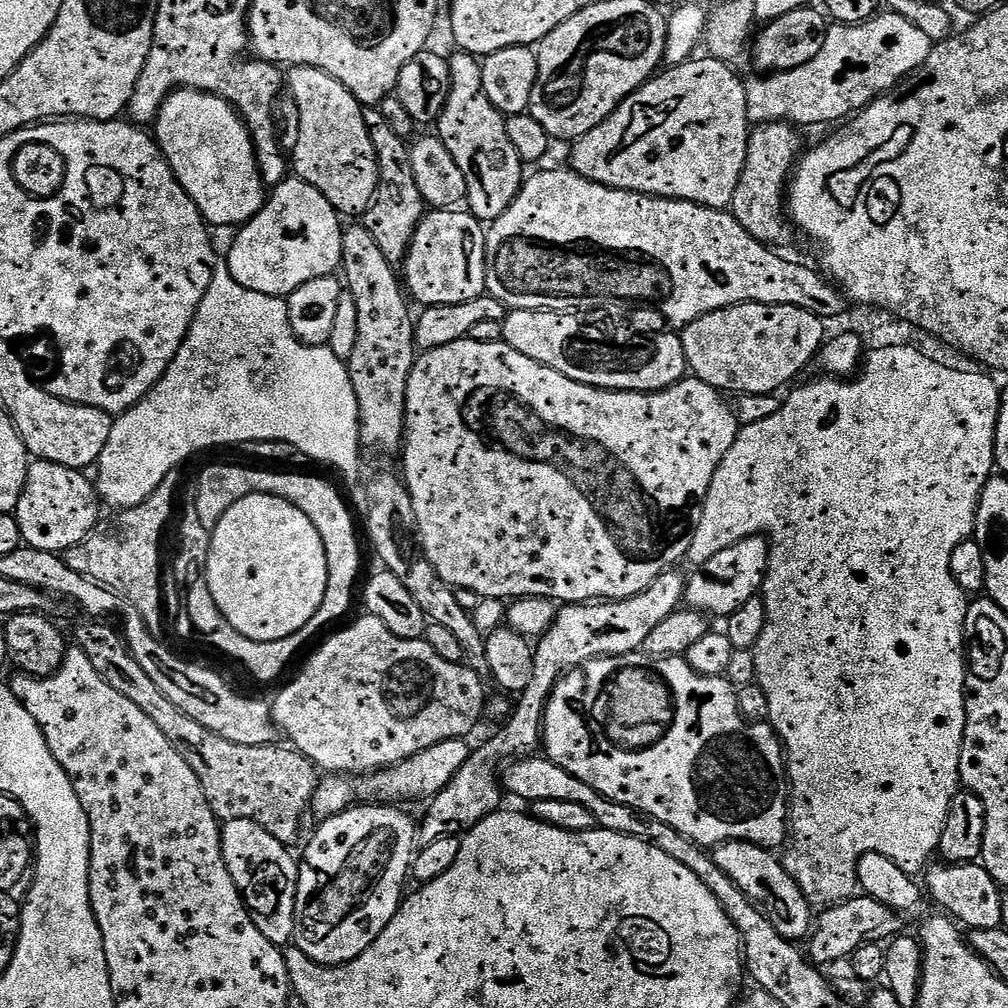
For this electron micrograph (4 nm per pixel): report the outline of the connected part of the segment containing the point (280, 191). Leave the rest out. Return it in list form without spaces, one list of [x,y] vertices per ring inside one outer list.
[[[285,178],[275,185],[262,210],[236,234],[226,257],[228,269],[234,282],[246,286],[246,290],[258,290],[258,294],[287,298],[298,286],[331,276],[341,267],[342,217],[310,182],[299,178]]]

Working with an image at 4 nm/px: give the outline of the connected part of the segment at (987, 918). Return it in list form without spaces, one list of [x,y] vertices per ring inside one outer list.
[[[945,862],[936,863],[933,863],[927,869],[928,888],[926,884],[926,892],[927,895],[928,892],[932,895],[933,902],[940,907],[937,909],[943,910],[951,919],[959,922],[965,929],[972,932],[994,930],[1001,927],[1002,898],[1005,893],[996,883],[996,879],[984,869],[983,863],[954,865]]]

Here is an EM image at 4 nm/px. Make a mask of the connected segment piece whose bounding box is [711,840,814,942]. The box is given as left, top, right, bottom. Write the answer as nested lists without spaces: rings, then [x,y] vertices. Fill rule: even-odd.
[[[728,840],[725,844],[717,844],[711,858],[726,875],[738,885],[748,899],[763,912],[764,916],[787,940],[800,942],[809,935],[814,925],[814,908],[808,903],[806,894],[798,886],[798,882],[784,867],[781,857],[769,849],[760,848],[745,840]]]

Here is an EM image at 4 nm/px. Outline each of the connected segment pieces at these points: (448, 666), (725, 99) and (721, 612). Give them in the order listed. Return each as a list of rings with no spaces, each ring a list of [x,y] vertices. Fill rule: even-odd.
[[[367,614],[361,615],[361,620],[353,622],[349,628],[341,630],[337,636],[332,636],[312,657],[308,660],[308,665],[297,674],[296,678],[276,696],[276,701],[271,701],[272,721],[276,723],[277,729],[281,733],[288,735],[287,743],[296,751],[303,754],[307,760],[311,760],[317,769],[328,774],[371,774],[377,768],[388,768],[391,764],[402,762],[430,746],[434,746],[443,740],[458,740],[467,737],[467,732],[472,732],[476,728],[476,723],[480,720],[480,715],[484,712],[484,692],[486,686],[479,680],[478,674],[468,668],[467,663],[446,662],[446,658],[434,654],[434,650],[423,638],[419,640],[407,640],[398,638],[398,634],[390,634],[378,618]]]
[[[693,58],[680,64],[677,68],[665,67],[663,71],[646,81],[637,92],[633,92],[601,124],[594,126],[590,134],[580,137],[571,145],[572,164],[571,171],[577,172],[582,178],[590,182],[598,182],[602,186],[610,186],[627,192],[640,192],[643,196],[662,196],[666,200],[685,200],[701,204],[707,208],[727,209],[734,198],[734,190],[742,178],[742,170],[746,166],[746,150],[748,149],[748,137],[750,135],[750,123],[747,118],[745,81],[736,77],[737,73],[731,67],[720,60],[711,58]]]
[[[763,535],[747,536],[742,542],[734,542],[726,550],[714,554],[710,562],[699,565],[693,576],[686,580],[686,604],[689,609],[703,612],[709,617],[726,618],[738,610],[738,606],[746,606],[746,602],[757,599],[764,587],[764,579],[768,573],[768,554],[770,545]]]

